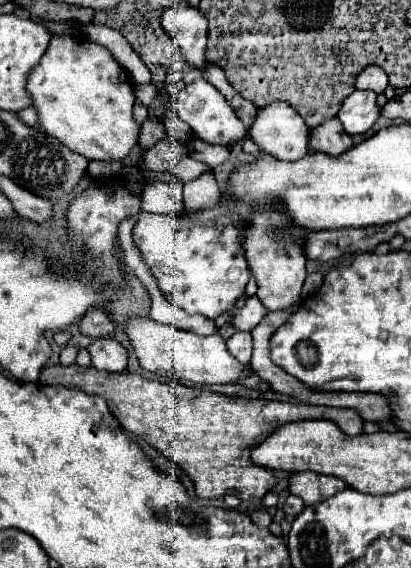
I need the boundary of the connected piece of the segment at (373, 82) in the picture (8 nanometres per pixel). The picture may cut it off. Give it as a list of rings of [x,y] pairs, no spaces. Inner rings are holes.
[[[367,66],[365,70],[361,70],[355,82],[357,90],[373,90],[375,94],[381,94],[387,86],[389,86],[389,76],[381,66]]]

